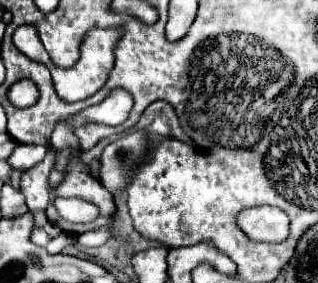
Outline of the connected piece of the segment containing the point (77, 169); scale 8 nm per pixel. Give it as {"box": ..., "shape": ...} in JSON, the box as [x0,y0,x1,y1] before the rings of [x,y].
{"box":[46,159,116,235],"shape":[[[72,159],[72,163],[68,165],[68,173],[66,173],[64,181],[54,189],[54,193],[58,197],[80,197],[84,201],[94,203],[100,209],[100,215],[92,223],[88,223],[88,225],[74,225],[74,223],[64,221],[58,215],[54,205],[48,205],[48,209],[46,209],[48,221],[56,223],[58,227],[62,227],[66,233],[72,233],[72,235],[80,235],[84,231],[92,231],[92,229],[98,229],[98,227],[110,223],[110,219],[112,219],[112,215],[116,211],[112,195],[106,193],[104,189],[100,189],[96,177],[92,177],[88,173],[88,169],[80,163],[80,159]]]}

